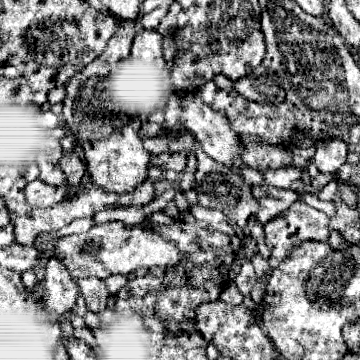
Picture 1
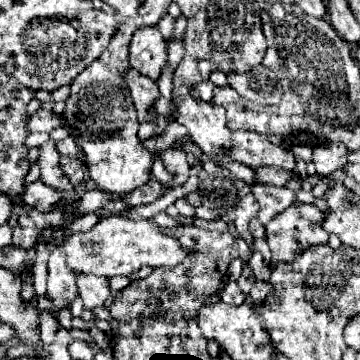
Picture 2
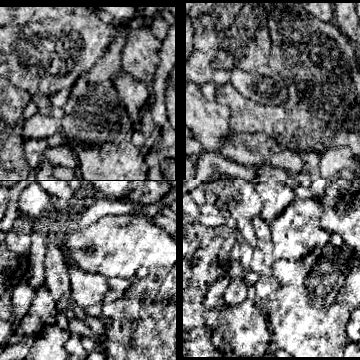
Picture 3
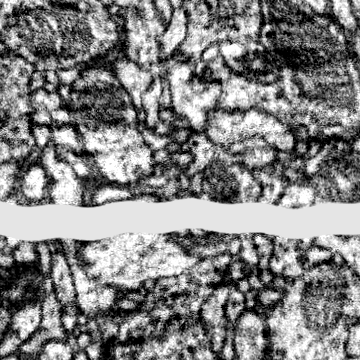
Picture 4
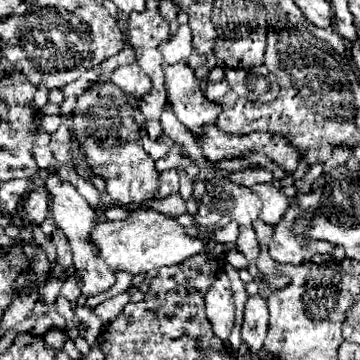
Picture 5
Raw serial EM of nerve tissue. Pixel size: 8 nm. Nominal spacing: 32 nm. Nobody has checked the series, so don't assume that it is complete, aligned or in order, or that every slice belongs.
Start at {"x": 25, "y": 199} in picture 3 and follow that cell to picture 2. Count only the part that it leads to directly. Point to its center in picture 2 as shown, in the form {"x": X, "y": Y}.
{"x": 38, "y": 196}

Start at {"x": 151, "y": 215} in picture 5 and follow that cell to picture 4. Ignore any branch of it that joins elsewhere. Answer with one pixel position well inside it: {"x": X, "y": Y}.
{"x": 126, "y": 260}

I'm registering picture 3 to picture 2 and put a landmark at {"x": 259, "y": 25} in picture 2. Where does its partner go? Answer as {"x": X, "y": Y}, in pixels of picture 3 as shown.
{"x": 265, "y": 27}

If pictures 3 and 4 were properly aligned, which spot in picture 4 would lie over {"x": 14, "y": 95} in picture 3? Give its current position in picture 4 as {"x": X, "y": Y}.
{"x": 18, "y": 68}

